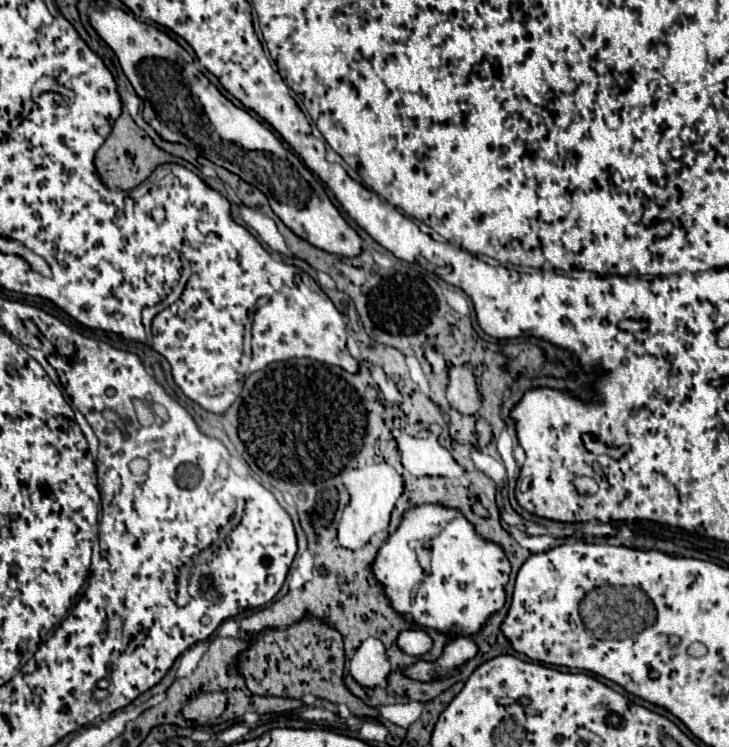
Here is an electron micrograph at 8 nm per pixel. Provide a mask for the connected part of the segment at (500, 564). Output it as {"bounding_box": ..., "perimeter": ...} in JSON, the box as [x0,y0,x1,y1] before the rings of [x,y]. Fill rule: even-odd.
{"bounding_box":[372,504,510,682],"perimeter":[[[430,504],[430,506],[414,506],[412,510],[404,512],[404,522],[380,548],[376,562],[372,564],[372,572],[374,572],[374,578],[380,584],[384,584],[384,592],[396,612],[404,614],[408,620],[426,628],[436,628],[440,632],[460,632],[456,640],[446,644],[442,658],[438,658],[434,664],[424,662],[422,659],[404,670],[406,676],[428,682],[434,676],[452,676],[456,668],[460,668],[466,660],[476,656],[478,648],[474,640],[470,638],[470,634],[478,632],[486,624],[488,616],[504,606],[506,602],[504,584],[508,582],[508,576],[510,576],[510,562],[506,560],[498,544],[486,542],[476,534],[474,526],[464,518],[460,510]],[[420,550],[428,550],[428,564],[422,564]]]}

